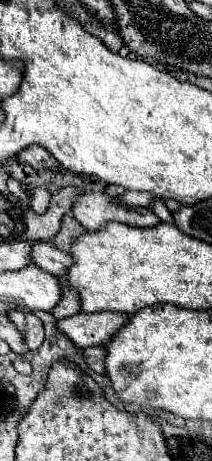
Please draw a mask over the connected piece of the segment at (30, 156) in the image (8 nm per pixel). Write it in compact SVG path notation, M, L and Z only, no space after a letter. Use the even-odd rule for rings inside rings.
M30 146L18 154L18 160L24 164L30 164L34 170L38 170L38 168L56 170L58 168L58 160L54 160L54 156L50 156L50 152L46 152L46 148Z

